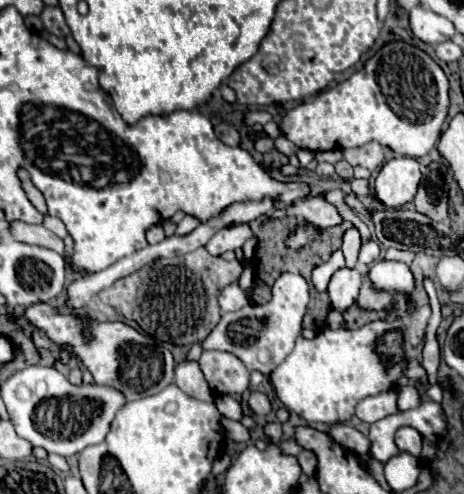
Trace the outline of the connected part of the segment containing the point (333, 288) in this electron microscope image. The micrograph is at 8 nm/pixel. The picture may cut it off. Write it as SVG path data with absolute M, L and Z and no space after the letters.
M342 267L332 275L332 281L328 285L328 295L336 311L344 311L356 301L360 283L362 283L362 273L358 269Z

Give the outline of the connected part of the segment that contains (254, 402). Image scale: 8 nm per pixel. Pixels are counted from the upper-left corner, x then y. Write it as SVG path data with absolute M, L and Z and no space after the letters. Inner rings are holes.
M252 391L250 393L250 399L248 399L248 405L252 409L254 415L268 415L270 413L270 401L264 393L260 391Z

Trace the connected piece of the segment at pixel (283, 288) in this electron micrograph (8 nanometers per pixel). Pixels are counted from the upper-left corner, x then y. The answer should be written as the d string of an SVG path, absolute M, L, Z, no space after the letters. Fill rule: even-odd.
M282 273L272 287L272 299L264 305L248 303L246 307L222 313L220 323L214 331L200 343L202 349L228 351L236 355L250 371L260 371L264 375L272 373L294 349L294 341L302 331L302 317L308 305L308 283L300 273Z

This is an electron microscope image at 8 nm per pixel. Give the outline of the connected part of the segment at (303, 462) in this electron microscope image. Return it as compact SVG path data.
M300 451L296 455L296 459L300 461L300 467L302 467L304 475L308 475L308 477L314 475L314 471L316 471L316 455L312 451Z

